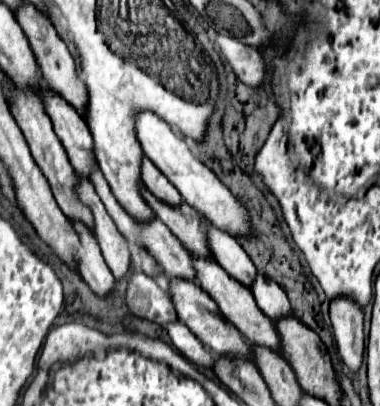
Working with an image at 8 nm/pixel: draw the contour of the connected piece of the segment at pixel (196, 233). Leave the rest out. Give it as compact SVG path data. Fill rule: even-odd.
M144 184L140 190L146 204L154 210L154 216L162 220L190 252L198 252L198 256L210 256L210 250L206 250L206 236L202 232L200 216L192 206L188 206L186 202L178 206L170 206L158 200L150 190L146 190Z

